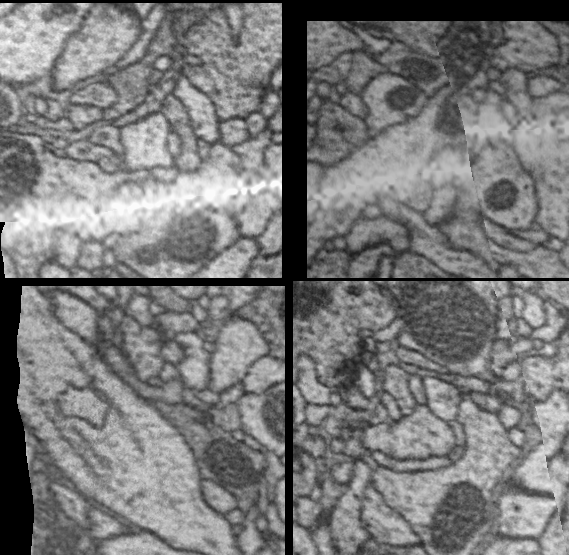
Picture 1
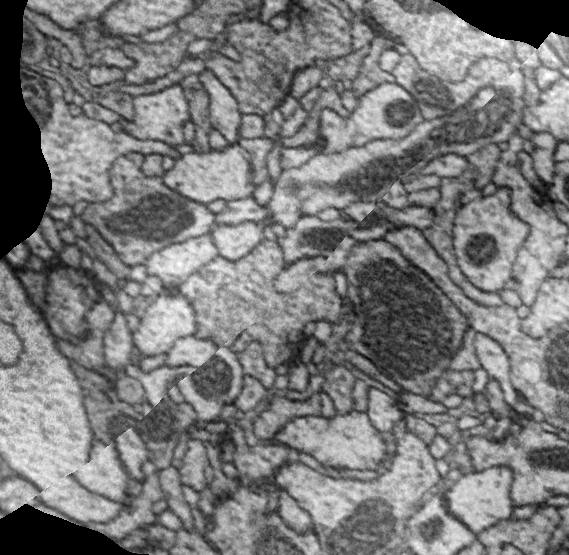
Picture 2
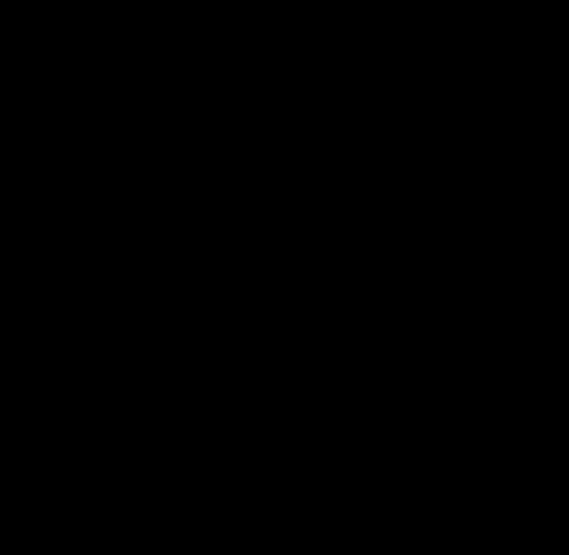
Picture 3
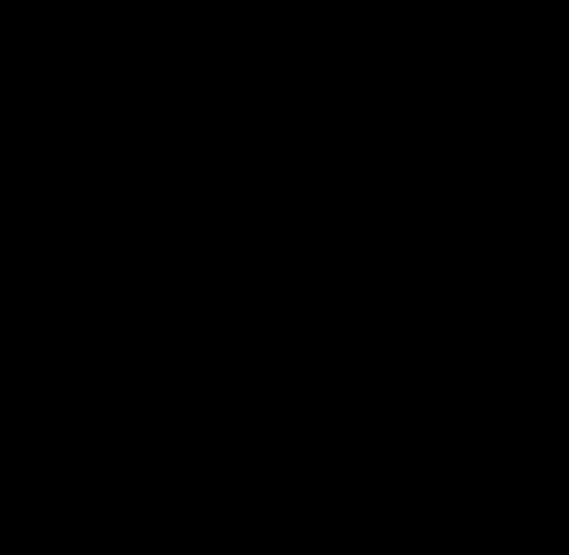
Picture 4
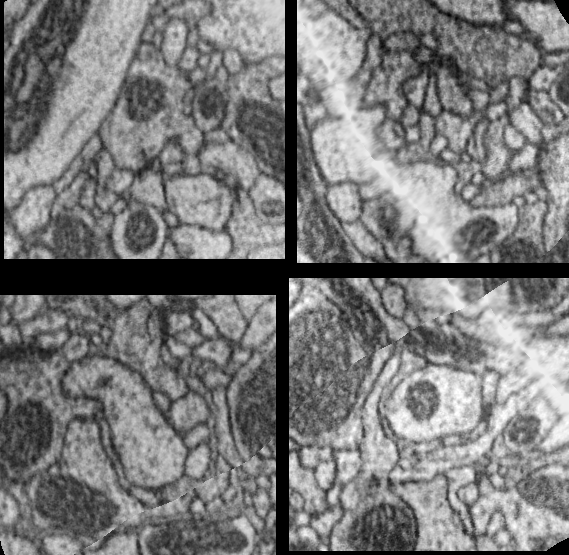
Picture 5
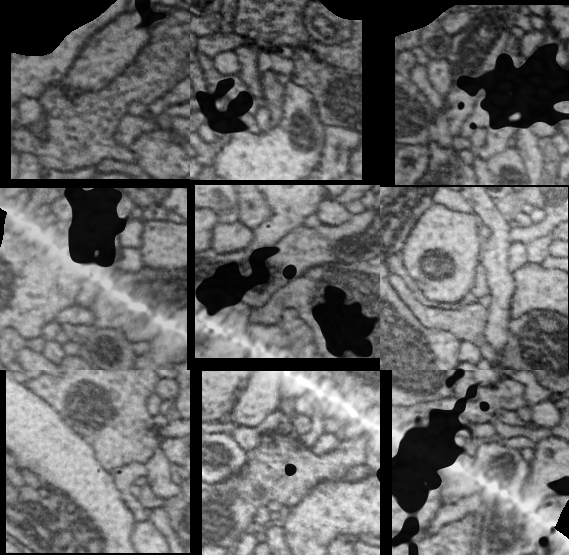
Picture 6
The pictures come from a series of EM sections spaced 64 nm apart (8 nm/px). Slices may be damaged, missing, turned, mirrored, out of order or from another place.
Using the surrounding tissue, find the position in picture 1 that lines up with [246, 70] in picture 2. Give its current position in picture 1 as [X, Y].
[219, 77]

